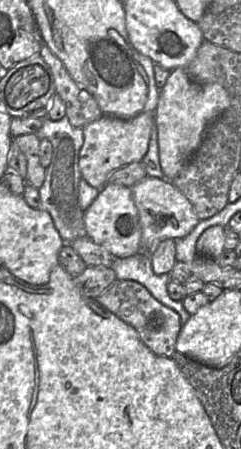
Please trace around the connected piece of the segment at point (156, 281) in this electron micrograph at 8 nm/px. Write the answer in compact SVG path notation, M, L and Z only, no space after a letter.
M137 253L127 258L116 257L111 265L117 280L133 280L142 284L162 304L180 315L181 324L185 324L191 316L184 308L182 301L174 301L169 297L167 284L170 274L155 274L152 270L151 256Z

